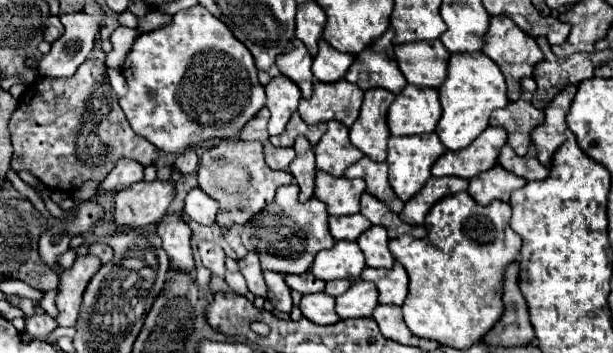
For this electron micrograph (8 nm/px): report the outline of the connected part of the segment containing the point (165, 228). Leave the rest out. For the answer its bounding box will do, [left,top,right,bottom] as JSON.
[157,213,195,275]

